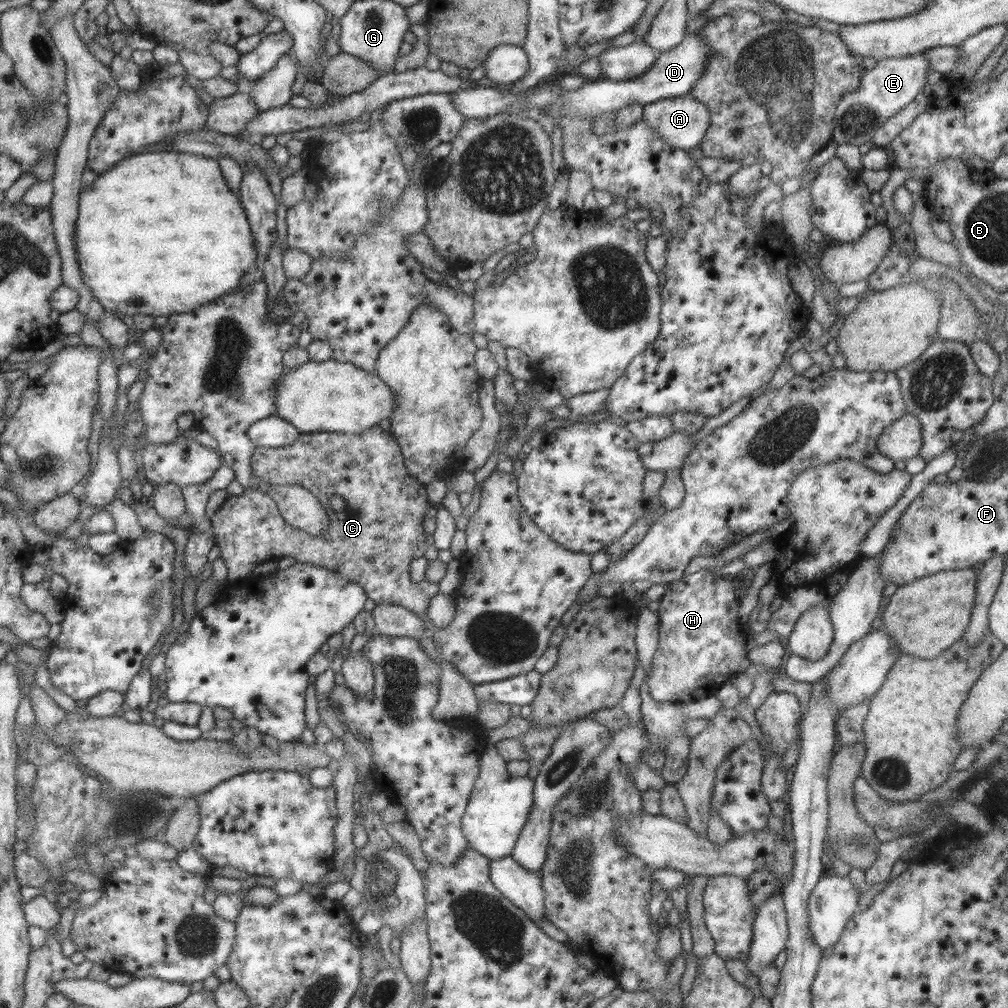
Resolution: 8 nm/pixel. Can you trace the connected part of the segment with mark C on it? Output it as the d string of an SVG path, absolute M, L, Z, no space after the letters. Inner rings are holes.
M375 425L355 434L321 431L299 433L293 442L285 446L255 446L250 456L250 467L252 476L260 482L300 486L313 494L325 508L329 527L319 537L311 537L285 524L275 502L261 490L245 487L240 496L227 495L210 518L214 545L219 548L220 558L226 565L227 581L245 580L251 576L256 565L287 556L293 558L295 563L323 568L329 573L339 573L349 582L356 582L375 604L397 605L417 616L425 616L430 598L438 593L438 583L411 582L409 566L413 560L423 557L427 548L422 522L425 512L432 505L428 502L426 488L407 474L403 457L390 431ZM333 495L341 496L345 503L338 512L329 506L329 499Z

